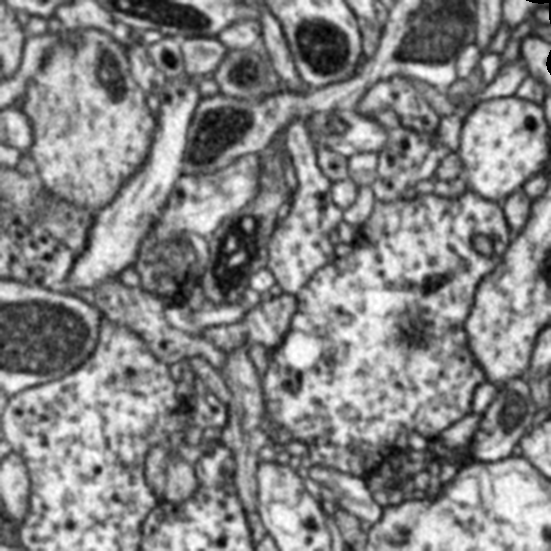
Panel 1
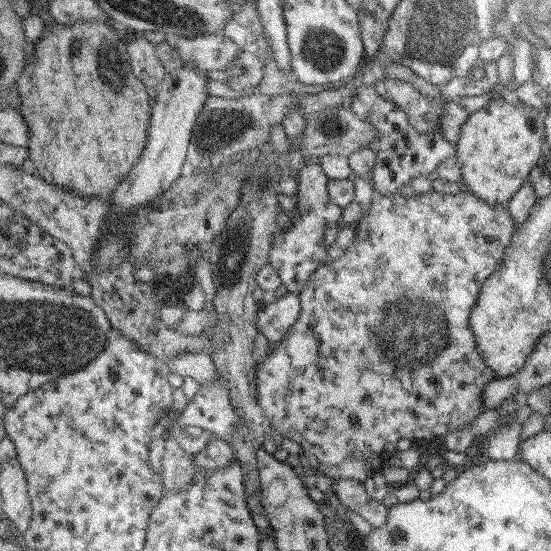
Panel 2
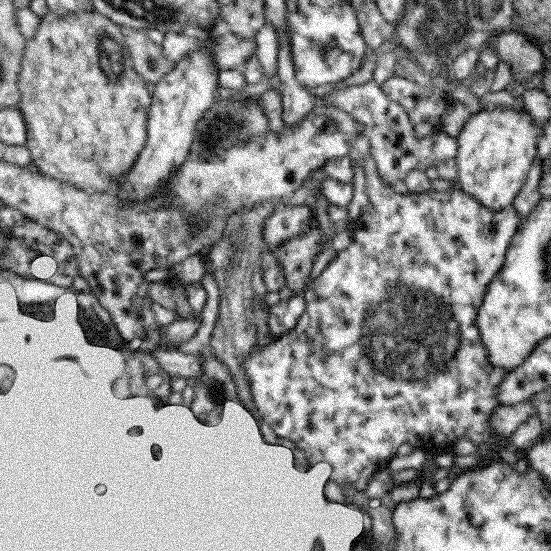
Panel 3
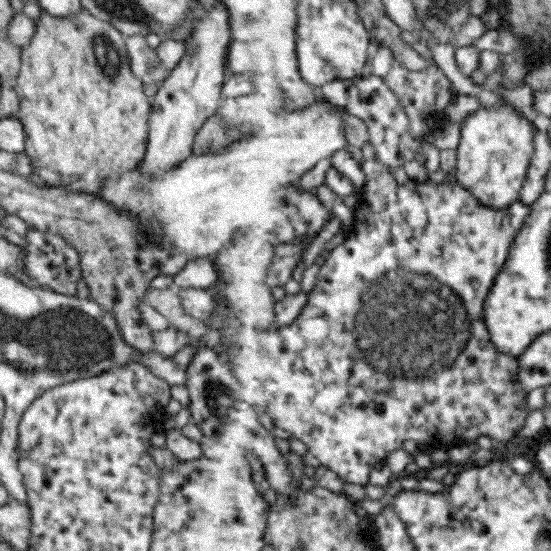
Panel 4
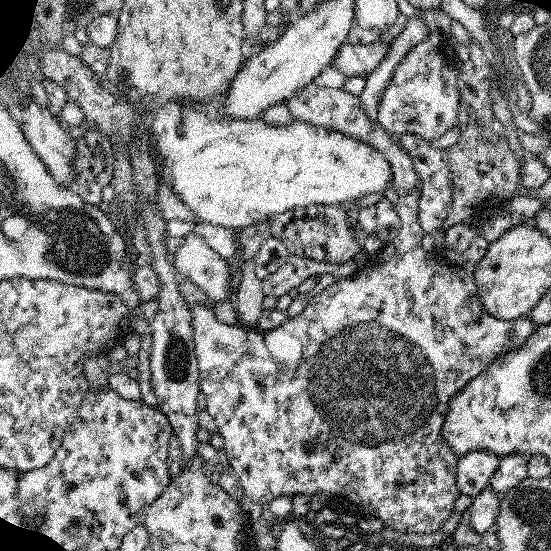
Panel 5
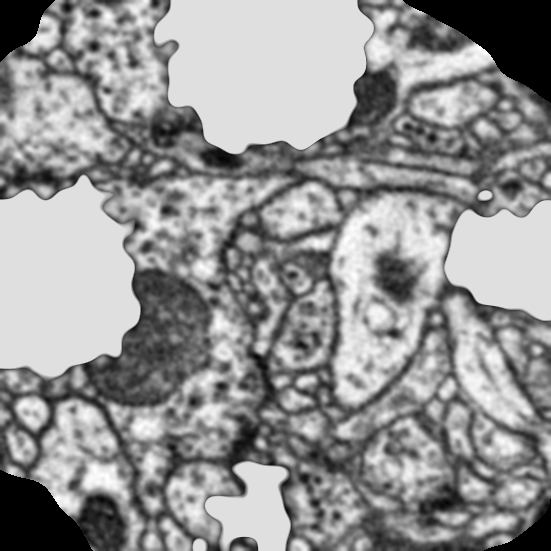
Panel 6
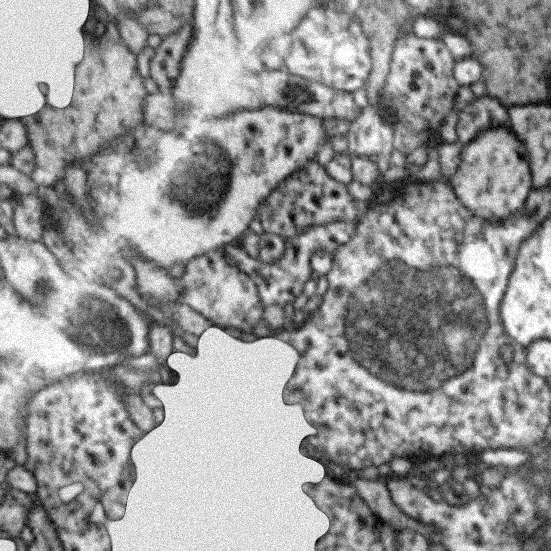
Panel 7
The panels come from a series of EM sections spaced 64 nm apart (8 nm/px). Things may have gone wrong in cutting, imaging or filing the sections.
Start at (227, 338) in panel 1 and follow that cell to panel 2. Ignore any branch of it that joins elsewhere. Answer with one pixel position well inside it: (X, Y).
(276, 320)

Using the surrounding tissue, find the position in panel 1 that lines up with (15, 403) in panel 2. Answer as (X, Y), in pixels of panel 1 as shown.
(15, 403)

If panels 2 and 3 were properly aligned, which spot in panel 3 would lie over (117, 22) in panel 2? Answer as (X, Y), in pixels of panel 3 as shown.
(117, 22)

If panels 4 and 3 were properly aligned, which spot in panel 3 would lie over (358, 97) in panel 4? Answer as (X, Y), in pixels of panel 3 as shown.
(357, 104)

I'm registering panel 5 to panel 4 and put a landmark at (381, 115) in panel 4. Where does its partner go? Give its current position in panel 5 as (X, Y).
(436, 182)

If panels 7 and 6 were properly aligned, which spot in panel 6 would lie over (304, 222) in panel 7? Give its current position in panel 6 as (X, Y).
(294, 324)

